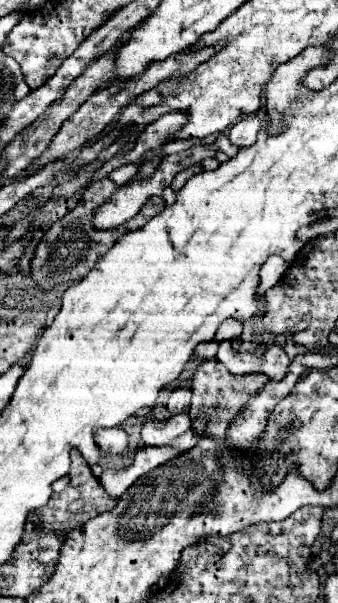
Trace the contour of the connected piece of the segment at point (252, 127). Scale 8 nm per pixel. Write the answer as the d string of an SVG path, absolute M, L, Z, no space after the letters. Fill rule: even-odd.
M252 116L246 120L238 120L232 126L232 134L228 134L228 138L232 136L232 142L236 146L252 146L256 142L256 134L258 130L272 130L274 124L268 124L268 120Z

